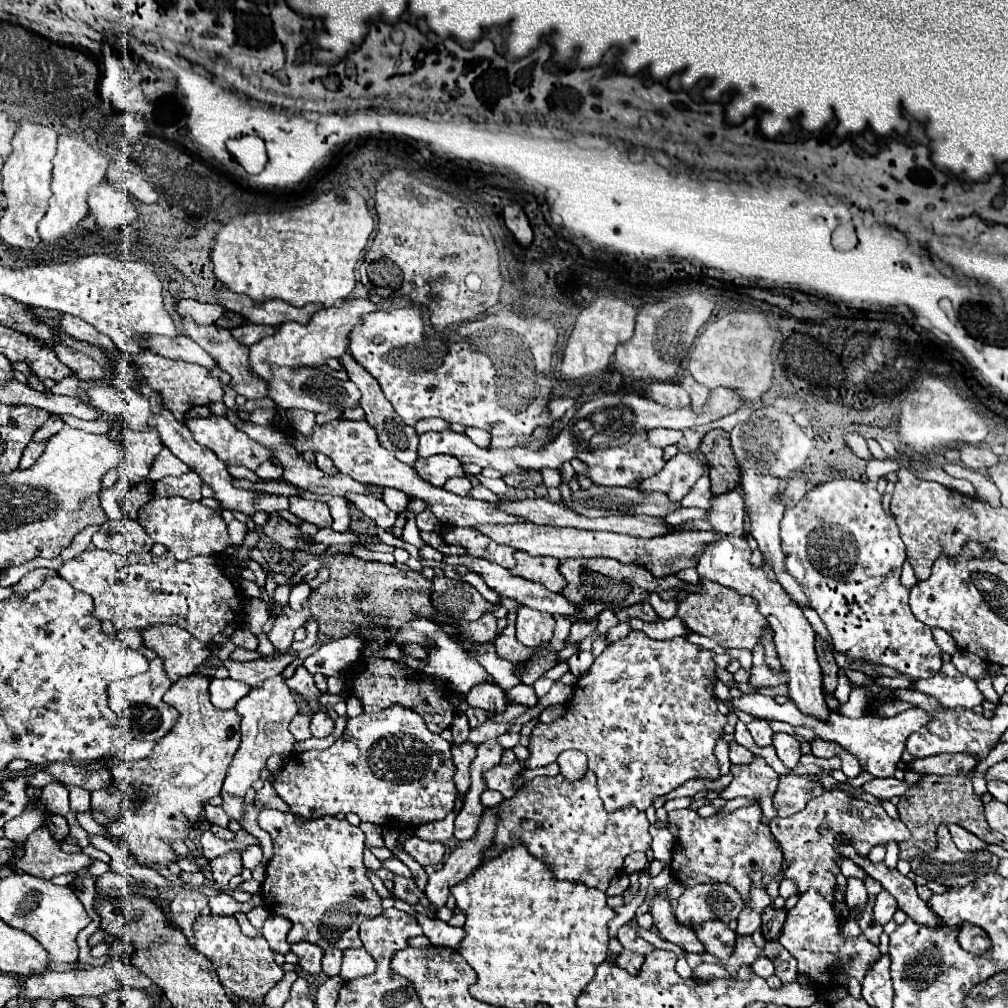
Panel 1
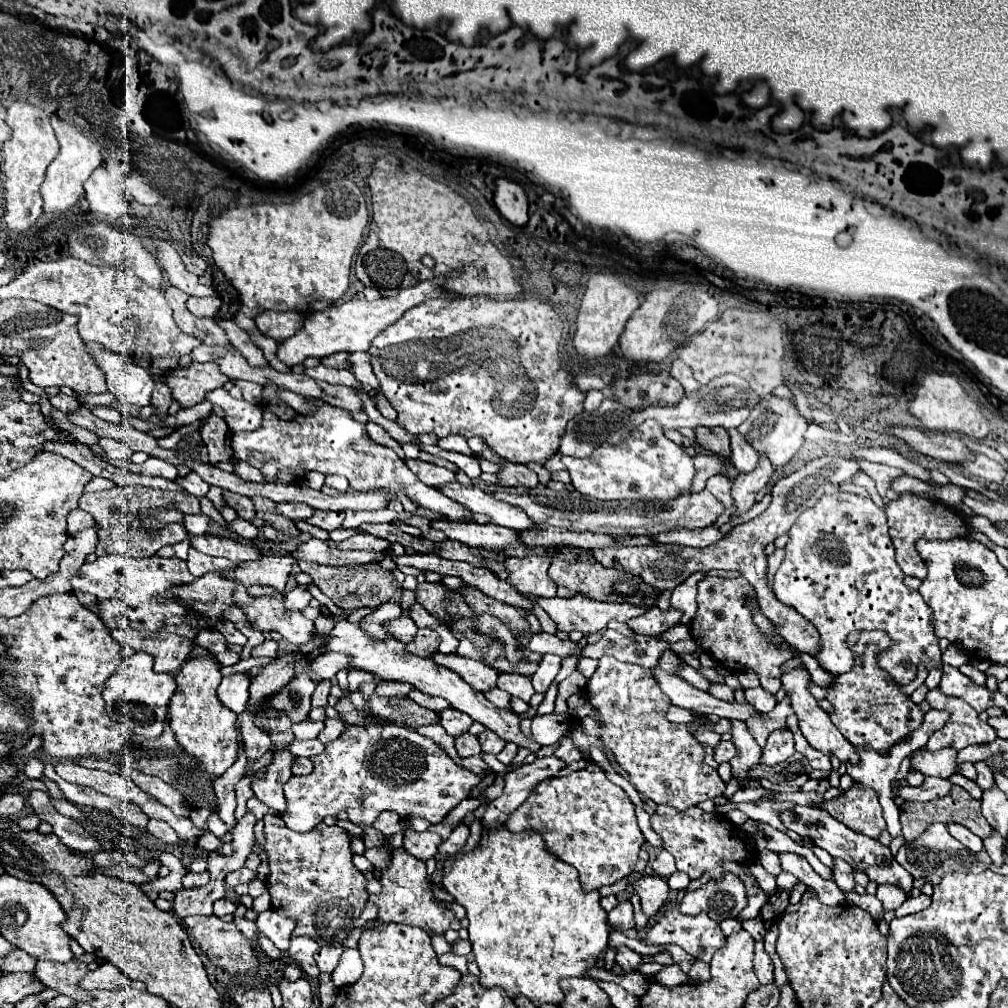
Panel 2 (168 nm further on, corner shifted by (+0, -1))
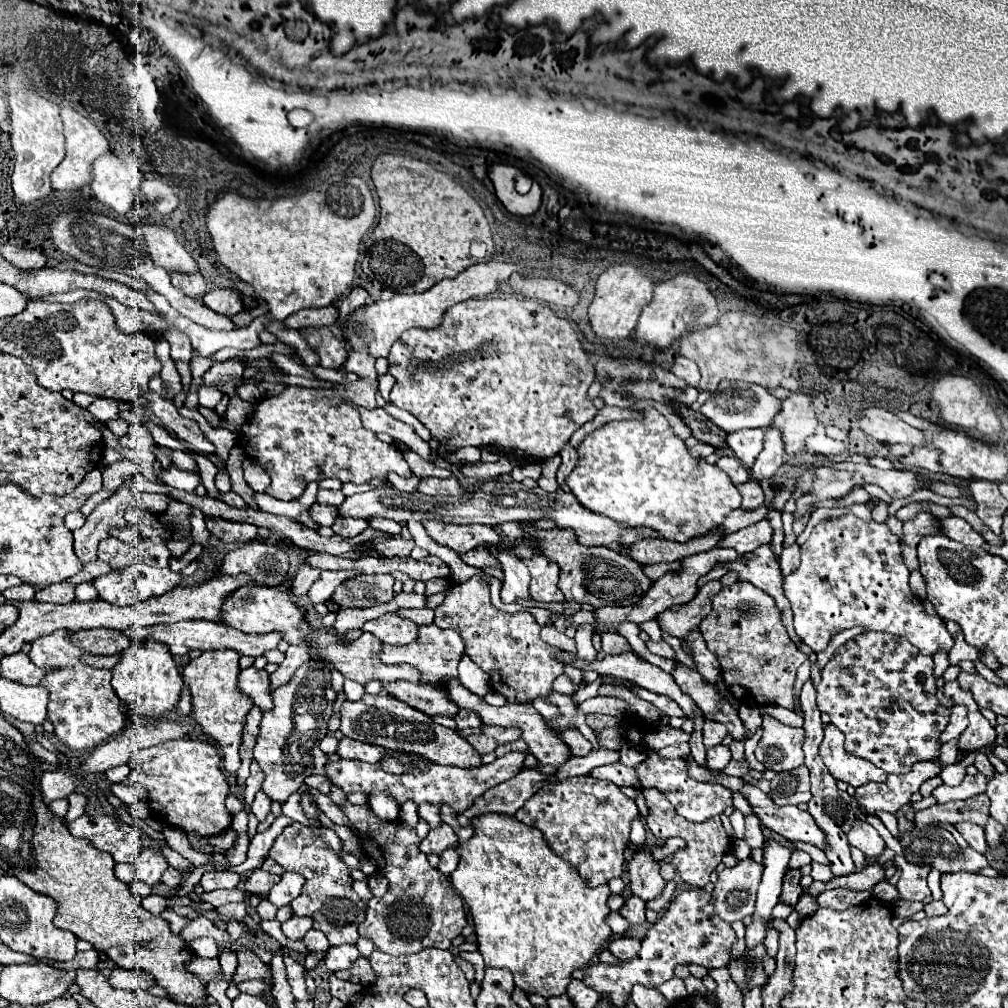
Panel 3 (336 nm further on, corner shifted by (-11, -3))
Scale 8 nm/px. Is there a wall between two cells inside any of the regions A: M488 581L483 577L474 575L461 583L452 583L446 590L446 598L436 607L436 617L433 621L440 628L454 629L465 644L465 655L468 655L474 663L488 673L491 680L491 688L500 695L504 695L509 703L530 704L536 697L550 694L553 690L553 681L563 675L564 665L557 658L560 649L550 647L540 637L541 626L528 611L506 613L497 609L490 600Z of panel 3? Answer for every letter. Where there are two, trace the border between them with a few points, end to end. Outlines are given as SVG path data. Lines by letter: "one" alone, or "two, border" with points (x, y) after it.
A: one

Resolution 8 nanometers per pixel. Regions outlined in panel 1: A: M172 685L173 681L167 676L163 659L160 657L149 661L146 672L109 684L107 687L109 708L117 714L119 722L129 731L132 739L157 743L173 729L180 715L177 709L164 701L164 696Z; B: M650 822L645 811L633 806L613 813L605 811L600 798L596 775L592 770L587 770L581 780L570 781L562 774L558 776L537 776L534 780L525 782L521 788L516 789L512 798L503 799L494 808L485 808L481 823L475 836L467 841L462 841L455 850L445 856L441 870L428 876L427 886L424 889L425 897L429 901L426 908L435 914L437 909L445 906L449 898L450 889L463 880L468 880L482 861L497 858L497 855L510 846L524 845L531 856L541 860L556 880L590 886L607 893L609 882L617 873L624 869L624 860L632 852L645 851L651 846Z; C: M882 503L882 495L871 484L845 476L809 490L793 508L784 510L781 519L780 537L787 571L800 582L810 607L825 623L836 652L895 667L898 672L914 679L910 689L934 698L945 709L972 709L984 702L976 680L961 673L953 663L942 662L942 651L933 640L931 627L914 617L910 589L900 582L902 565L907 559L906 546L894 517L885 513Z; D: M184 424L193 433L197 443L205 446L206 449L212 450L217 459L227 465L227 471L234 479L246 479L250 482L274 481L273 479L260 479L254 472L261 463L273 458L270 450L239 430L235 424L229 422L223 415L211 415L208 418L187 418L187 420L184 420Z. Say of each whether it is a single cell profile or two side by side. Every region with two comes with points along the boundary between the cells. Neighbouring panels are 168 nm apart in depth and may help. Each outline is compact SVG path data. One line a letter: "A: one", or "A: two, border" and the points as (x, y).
A: one
B: two, border (494, 808), (495, 826), (493, 836), (490, 844), (481, 852), (482, 860)
C: two, border (943, 662), (936, 673), (929, 677), (920, 677), (914, 680)
D: two, border (227, 465), (229, 463), (240, 464), (253, 471)

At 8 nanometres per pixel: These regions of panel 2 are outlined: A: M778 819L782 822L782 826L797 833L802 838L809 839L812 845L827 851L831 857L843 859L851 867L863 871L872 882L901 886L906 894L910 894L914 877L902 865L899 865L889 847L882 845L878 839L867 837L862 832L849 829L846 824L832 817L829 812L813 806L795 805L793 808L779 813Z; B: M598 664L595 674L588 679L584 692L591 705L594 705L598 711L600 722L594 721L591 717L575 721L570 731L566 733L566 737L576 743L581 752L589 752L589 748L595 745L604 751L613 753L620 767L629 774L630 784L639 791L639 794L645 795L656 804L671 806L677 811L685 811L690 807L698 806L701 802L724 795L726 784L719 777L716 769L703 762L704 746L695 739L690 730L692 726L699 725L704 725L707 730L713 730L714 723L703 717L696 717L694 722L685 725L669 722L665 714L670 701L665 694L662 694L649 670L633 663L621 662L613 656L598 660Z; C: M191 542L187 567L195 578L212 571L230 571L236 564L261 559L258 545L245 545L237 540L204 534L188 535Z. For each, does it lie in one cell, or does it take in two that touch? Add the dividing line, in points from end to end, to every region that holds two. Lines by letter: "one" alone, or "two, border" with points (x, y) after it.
A: one
B: one
C: two, border (191, 547), (211, 556), (224, 557), (235, 564)

